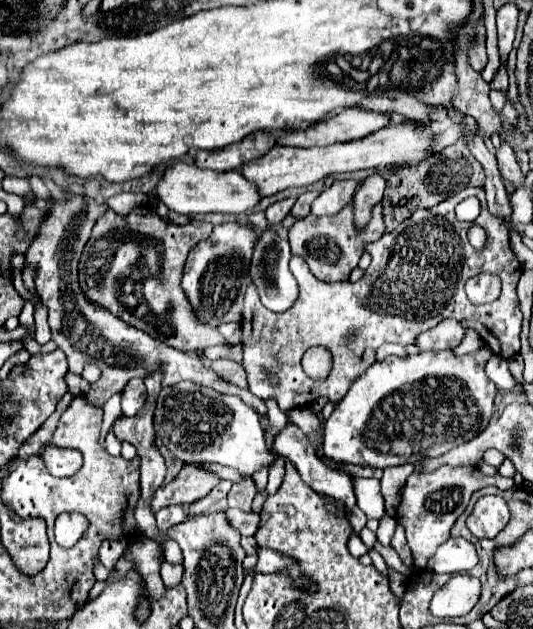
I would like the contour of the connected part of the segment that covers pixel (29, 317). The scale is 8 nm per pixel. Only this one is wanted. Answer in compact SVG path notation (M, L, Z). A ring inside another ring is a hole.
M25 302L23 312L21 312L21 316L19 316L19 322L21 322L23 328L27 328L29 336L35 338L35 320L33 320L33 304L31 304L31 302Z

